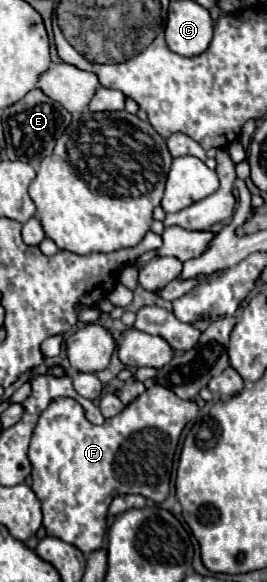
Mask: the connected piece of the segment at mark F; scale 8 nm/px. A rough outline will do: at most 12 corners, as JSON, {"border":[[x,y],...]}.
{"border":[[159,383],[103,425],[55,399],[29,445],[47,535],[103,547],[117,495],[169,495],[197,415]]}

